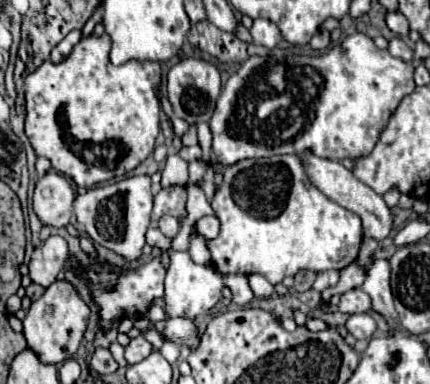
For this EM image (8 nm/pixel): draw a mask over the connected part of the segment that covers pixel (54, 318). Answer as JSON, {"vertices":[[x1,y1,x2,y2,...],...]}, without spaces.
{"vertices":[[69,281,51,283,51,287,47,287,45,293,31,303,27,317,23,319,23,327,25,327,23,333,29,349,33,349,43,363,53,363,53,365,63,363,65,359,77,353,83,333,89,325,89,313,91,309,79,297,77,289]]}

